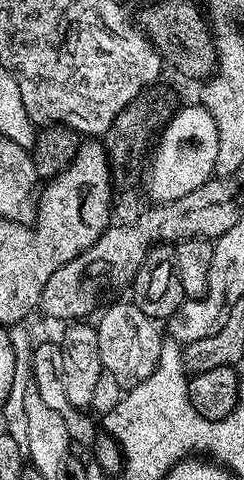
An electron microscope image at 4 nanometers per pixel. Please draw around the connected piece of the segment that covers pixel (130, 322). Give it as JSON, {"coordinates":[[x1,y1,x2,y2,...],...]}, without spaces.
{"coordinates":[[132,300,117,301,105,309,105,314,95,321,99,335,99,359,101,368,106,373,115,375,115,379,123,387,138,385,155,371,161,358,163,342,161,333,157,330,158,322,149,317]]}

